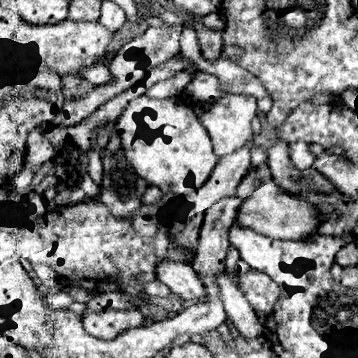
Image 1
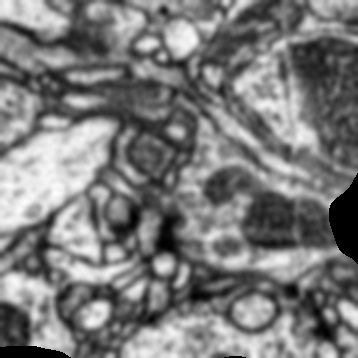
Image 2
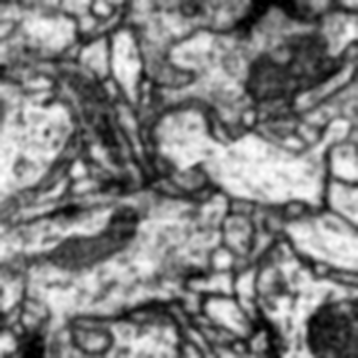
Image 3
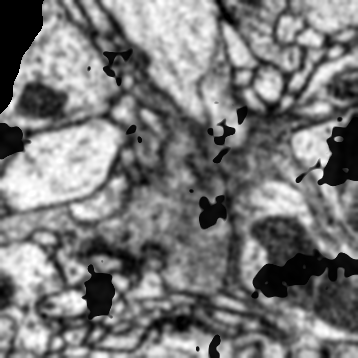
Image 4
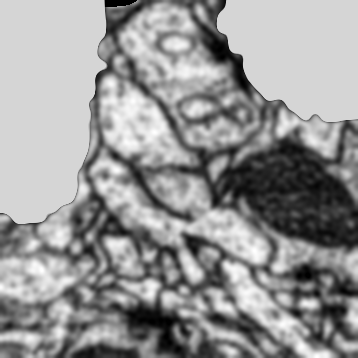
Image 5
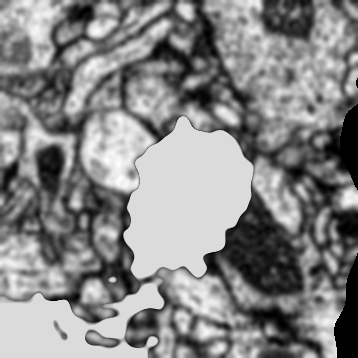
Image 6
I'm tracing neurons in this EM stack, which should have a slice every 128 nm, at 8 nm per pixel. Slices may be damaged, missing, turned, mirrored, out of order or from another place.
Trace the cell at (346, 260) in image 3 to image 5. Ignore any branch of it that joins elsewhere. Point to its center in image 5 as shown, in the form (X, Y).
(188, 193)

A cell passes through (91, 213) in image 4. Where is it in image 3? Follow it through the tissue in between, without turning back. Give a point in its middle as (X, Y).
(245, 285)

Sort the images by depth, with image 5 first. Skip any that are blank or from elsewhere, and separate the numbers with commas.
5, 6, 1, 3, 2, 4

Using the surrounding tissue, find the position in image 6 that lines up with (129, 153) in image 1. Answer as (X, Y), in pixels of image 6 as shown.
(111, 174)

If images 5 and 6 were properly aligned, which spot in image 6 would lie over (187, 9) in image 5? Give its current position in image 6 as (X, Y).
(171, 34)

